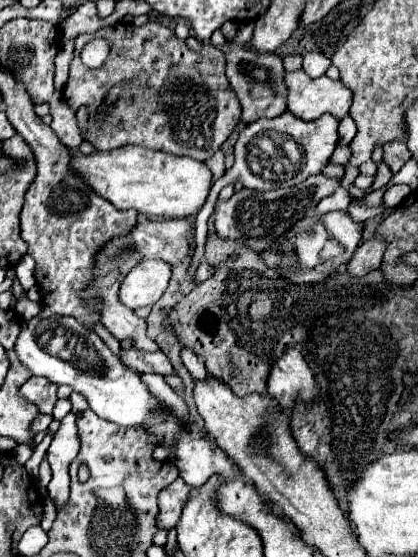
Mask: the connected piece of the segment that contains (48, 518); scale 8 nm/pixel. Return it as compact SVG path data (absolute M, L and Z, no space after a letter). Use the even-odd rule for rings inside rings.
M47 495L44 499L43 504L43 515L42 515L42 521L40 523L40 526L48 532L57 516L57 509L53 501L50 499L50 497Z

